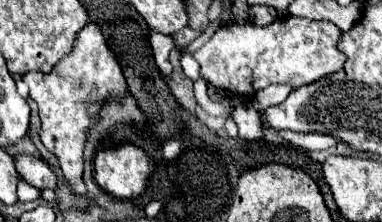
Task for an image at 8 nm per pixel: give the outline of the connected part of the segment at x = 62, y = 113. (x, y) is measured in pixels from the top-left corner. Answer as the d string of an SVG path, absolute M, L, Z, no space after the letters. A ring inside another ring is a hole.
M96 22L86 24L76 38L72 54L62 58L52 72L28 72L22 80L30 88L30 98L38 104L40 110L40 138L42 144L56 154L60 168L64 172L64 180L70 182L72 190L80 196L86 196L86 186L82 182L82 150L86 142L86 130L94 124L98 104L106 96L118 96L124 92L126 82L118 64L116 54L110 50L102 28Z

